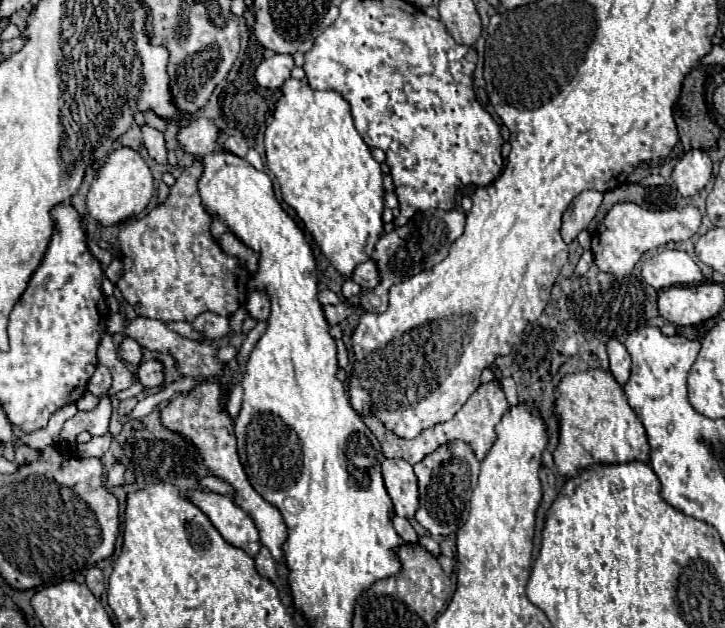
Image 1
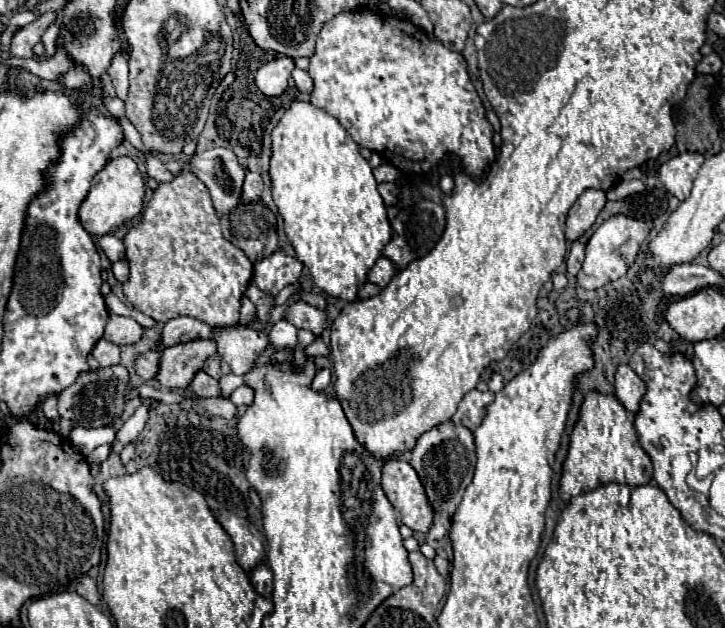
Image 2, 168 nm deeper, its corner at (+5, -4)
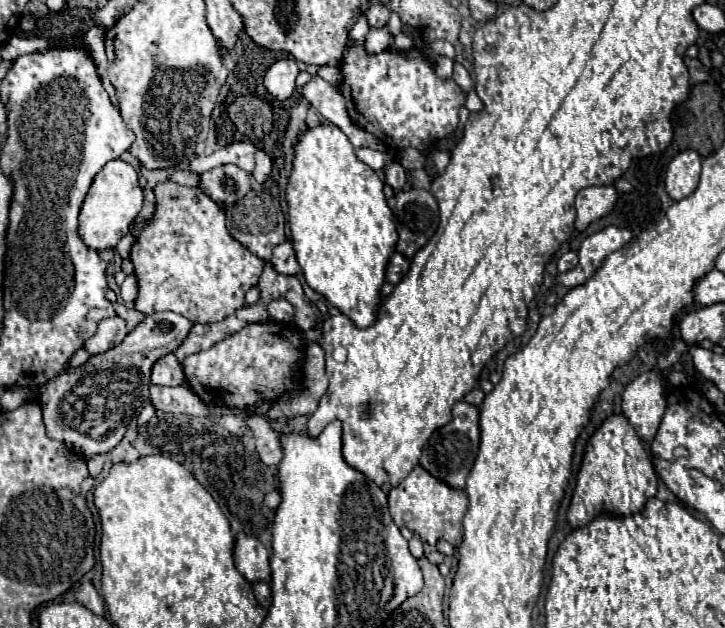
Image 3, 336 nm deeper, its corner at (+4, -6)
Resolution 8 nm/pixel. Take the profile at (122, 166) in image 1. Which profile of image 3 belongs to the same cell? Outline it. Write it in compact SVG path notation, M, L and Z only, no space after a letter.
M113 159L97 173L83 201L77 233L89 249L95 251L113 249L119 243L119 239L131 231L131 225L139 215L141 207L143 207L143 189L139 187L137 171L129 163L121 159Z

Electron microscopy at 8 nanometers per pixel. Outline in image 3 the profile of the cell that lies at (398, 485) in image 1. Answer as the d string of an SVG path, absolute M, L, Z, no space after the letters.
M417 465L401 483L399 487L388 493L388 509L395 524L407 527L409 531L417 533L429 545L435 545L439 539L449 541L451 545L459 547L463 541L463 515L467 511L469 499L463 489L453 489L447 483L439 481L431 473L427 473L421 465Z

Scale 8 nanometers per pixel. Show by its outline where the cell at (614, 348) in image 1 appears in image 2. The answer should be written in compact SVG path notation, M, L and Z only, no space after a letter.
M618 365L616 375L614 375L614 389L618 401L632 413L638 411L638 403L646 391L642 379L628 367L628 365Z

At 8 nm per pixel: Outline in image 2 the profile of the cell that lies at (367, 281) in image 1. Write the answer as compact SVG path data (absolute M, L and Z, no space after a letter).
M380 257L376 263L374 263L374 267L368 271L368 281L370 283L376 283L378 287L386 287L388 283L390 283L390 279L394 277L394 265L390 263L390 259L386 259L386 257Z

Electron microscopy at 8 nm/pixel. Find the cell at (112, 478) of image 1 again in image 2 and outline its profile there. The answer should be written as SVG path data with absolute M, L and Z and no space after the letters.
M140 405L134 415L122 425L122 429L116 433L116 439L112 441L112 453L120 453L130 441L136 441L144 423L148 419L148 407L146 405Z

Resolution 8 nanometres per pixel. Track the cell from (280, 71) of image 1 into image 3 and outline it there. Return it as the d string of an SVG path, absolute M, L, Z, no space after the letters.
M283 59L271 65L265 73L265 87L277 99L289 99L295 91L295 79L299 75L299 67L295 59Z

